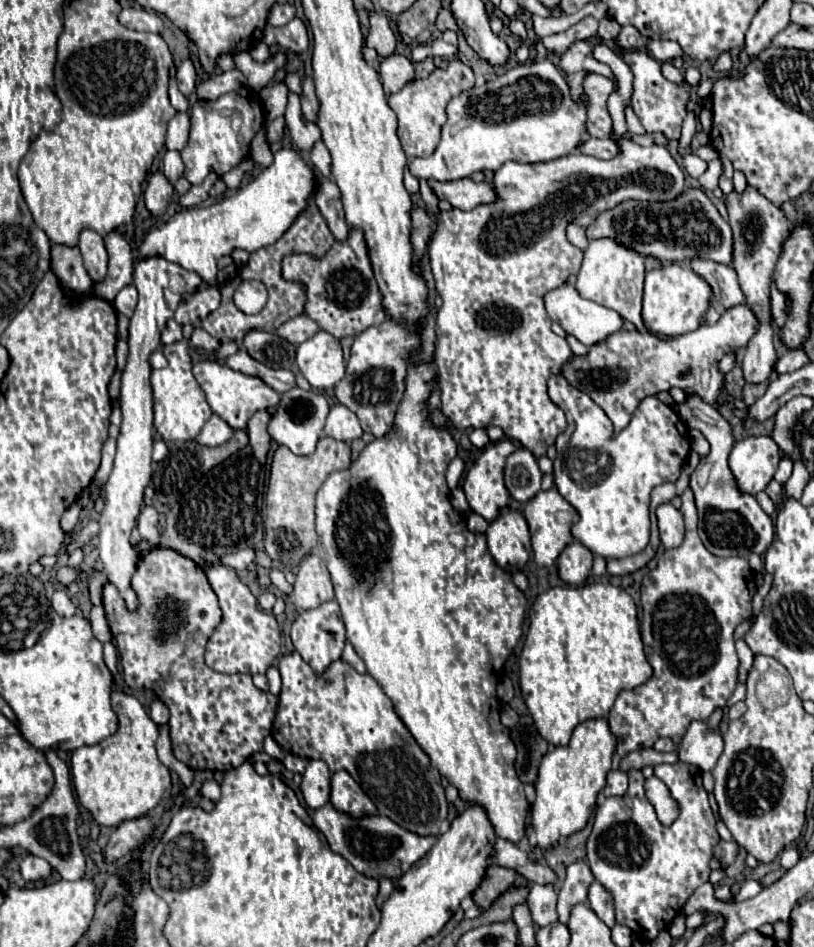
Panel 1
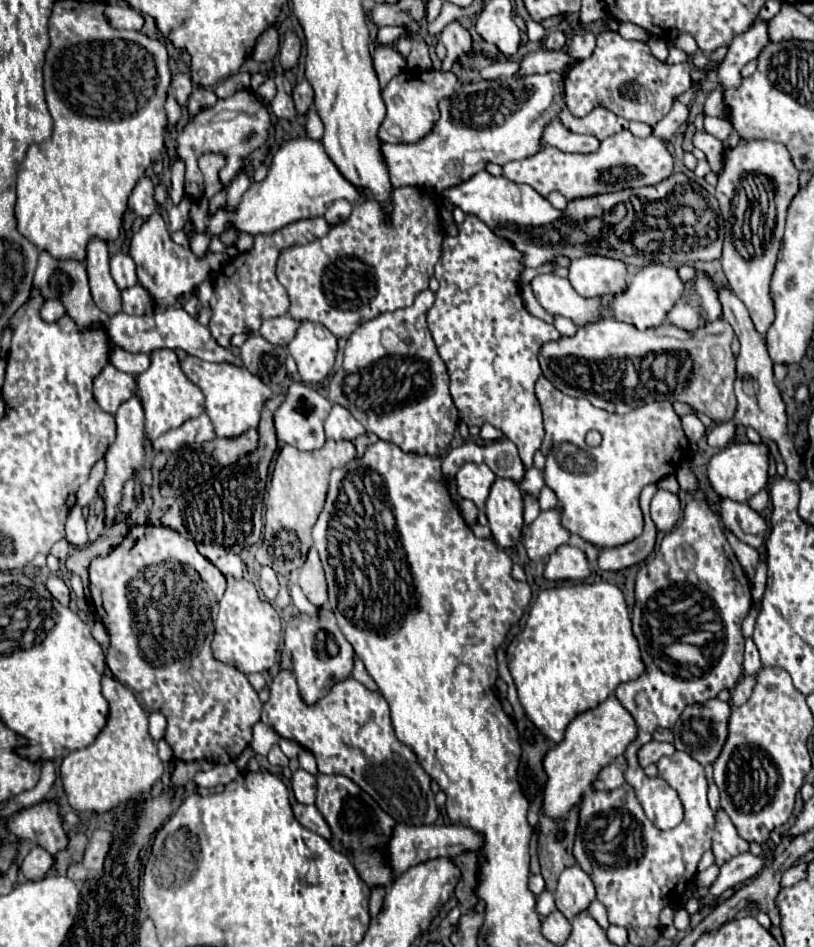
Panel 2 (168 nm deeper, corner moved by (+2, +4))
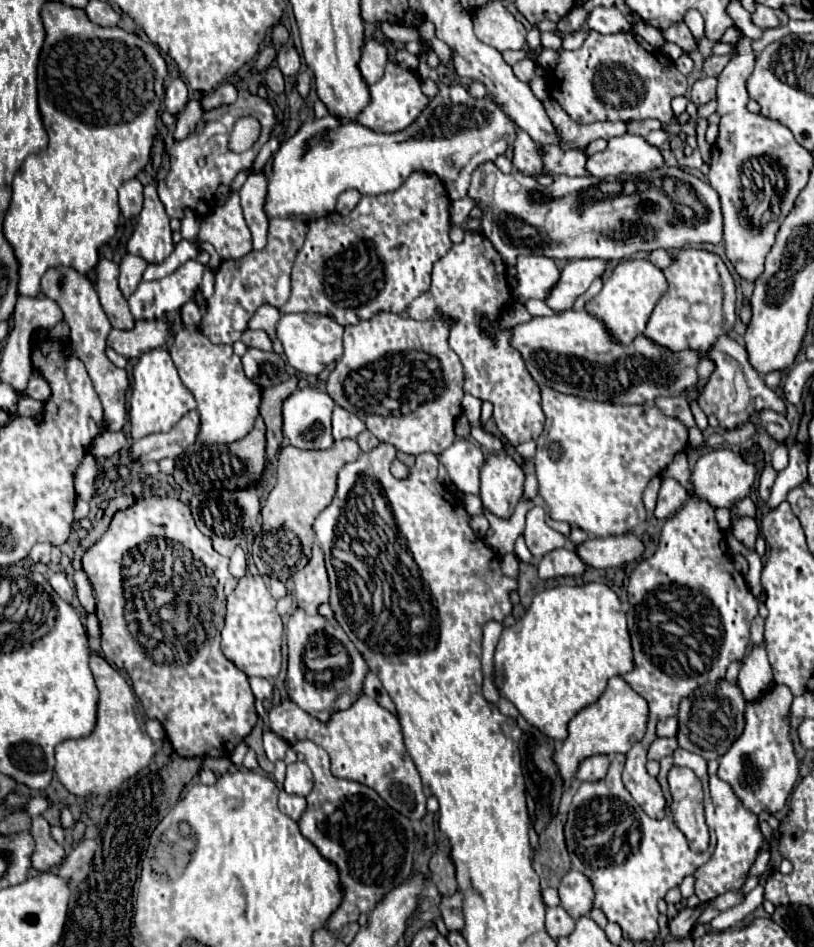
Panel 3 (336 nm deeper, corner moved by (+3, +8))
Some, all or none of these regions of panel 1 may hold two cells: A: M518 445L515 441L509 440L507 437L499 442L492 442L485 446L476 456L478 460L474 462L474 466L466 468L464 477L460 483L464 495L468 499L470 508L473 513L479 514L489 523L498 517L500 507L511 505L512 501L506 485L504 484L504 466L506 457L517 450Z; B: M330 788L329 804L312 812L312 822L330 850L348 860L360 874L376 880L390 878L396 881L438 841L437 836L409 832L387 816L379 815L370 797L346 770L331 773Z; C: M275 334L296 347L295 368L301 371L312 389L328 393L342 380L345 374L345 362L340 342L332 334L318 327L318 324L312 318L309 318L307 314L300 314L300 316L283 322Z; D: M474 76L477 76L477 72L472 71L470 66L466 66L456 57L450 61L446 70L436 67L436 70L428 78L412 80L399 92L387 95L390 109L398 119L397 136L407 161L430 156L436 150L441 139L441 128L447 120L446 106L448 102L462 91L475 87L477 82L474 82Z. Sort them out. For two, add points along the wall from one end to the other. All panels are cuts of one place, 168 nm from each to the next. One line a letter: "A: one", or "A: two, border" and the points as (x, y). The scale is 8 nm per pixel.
A: one
B: two, border (329, 803), (339, 811), (355, 818), (365, 815), (378, 815)
C: two, border (321, 329), (318, 329), (301, 341), (296, 347)
D: one

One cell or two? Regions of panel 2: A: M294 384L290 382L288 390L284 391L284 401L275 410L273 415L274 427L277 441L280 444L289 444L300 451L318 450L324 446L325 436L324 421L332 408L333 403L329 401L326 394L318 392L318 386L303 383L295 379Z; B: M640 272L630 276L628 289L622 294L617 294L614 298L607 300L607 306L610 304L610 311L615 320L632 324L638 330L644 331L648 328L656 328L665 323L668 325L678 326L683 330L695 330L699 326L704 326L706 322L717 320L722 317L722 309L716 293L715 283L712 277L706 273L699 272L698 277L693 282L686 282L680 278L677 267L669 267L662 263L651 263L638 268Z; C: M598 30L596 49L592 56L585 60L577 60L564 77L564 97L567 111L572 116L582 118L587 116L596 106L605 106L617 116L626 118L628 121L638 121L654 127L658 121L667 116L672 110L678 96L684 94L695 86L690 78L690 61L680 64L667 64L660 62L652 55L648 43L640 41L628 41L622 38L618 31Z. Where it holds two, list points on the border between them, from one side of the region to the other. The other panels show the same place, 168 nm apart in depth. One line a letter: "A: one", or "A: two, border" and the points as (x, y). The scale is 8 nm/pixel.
A: one
B: two, border (685, 283), (683, 292), (666, 314), (666, 322)
C: one

